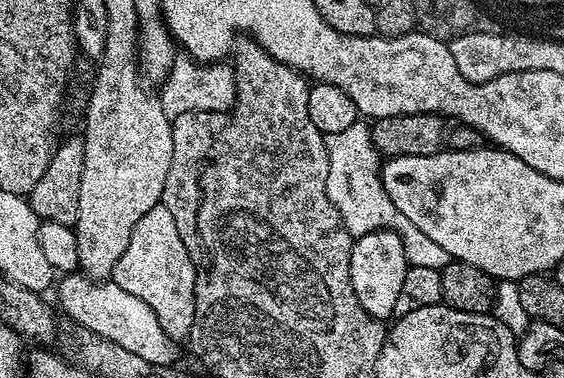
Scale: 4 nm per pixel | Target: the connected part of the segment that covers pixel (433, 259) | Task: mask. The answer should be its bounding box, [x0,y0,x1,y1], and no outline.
[326,119,450,268]

